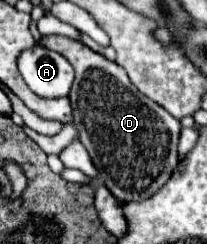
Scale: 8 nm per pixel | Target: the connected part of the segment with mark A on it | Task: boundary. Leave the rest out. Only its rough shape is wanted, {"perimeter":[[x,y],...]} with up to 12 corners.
{"perimeter":[[39,41],[17,67],[39,97],[65,97],[71,63]]}

